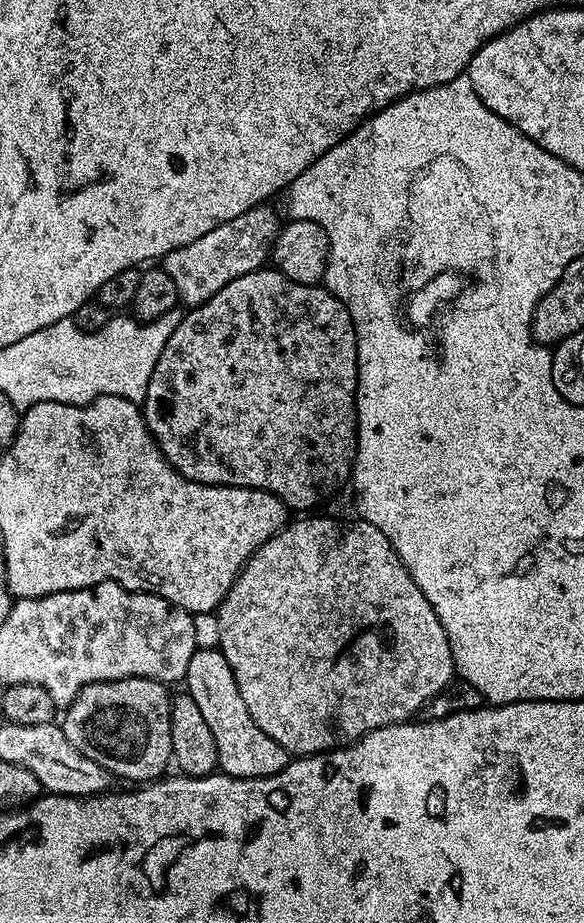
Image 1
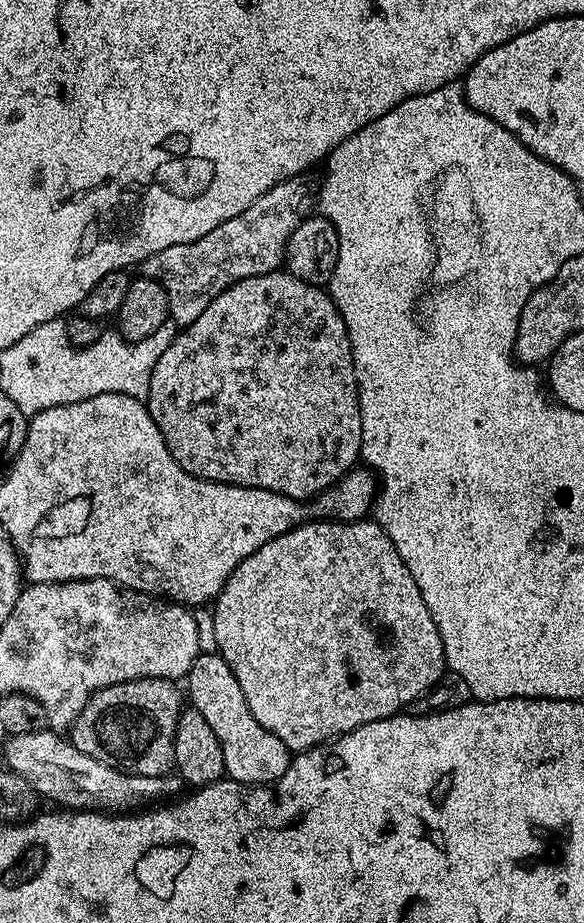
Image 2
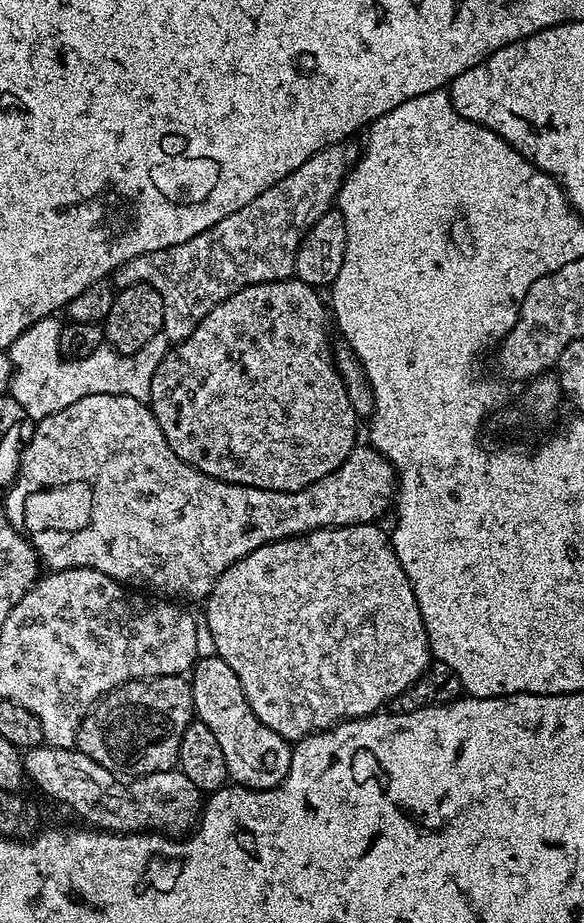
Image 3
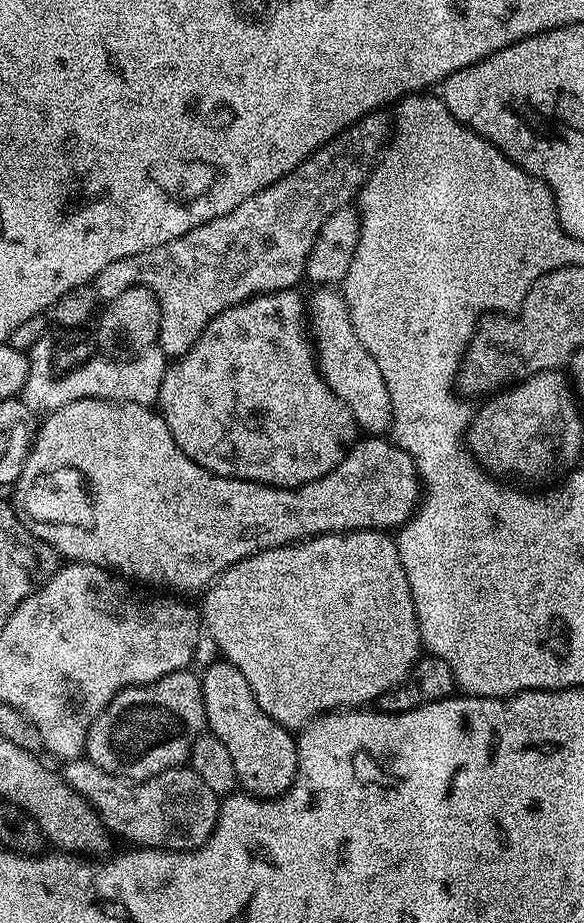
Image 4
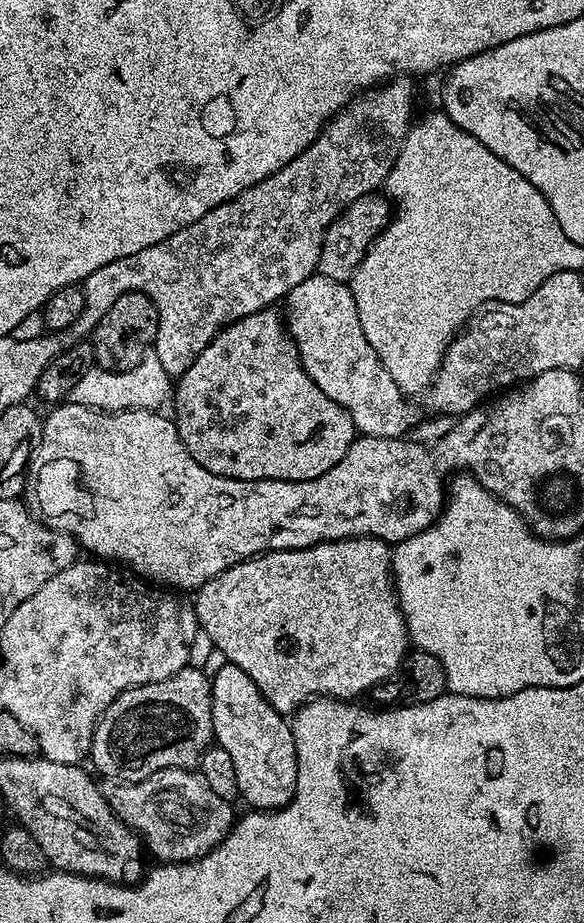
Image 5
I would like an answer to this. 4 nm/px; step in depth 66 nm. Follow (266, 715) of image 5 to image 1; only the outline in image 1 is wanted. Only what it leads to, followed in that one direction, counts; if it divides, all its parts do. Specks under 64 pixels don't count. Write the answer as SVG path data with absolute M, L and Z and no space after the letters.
M197 647L190 658L183 683L190 698L194 698L198 705L206 726L210 726L210 734L214 734L214 746L218 746L218 768L223 775L236 776L239 780L257 780L278 774L289 764L290 753L278 746L278 742L274 742L274 738L265 734L254 718L250 718L238 682L234 682L234 670L230 670L230 662L226 662L219 647Z

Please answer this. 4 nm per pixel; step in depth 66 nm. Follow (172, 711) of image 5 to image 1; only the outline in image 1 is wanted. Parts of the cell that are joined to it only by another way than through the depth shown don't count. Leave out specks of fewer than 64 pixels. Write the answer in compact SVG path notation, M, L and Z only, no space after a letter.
M135 676L88 684L74 698L72 705L63 709L66 742L113 777L136 780L132 782L161 779L169 771L172 758L171 705L169 689L158 680Z

